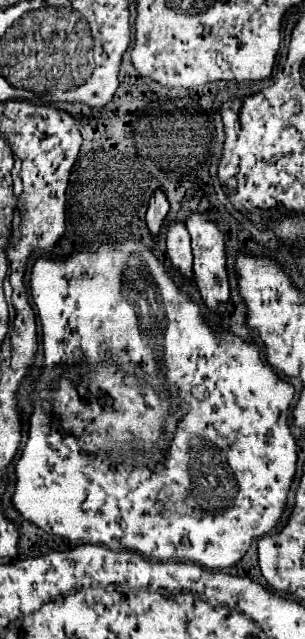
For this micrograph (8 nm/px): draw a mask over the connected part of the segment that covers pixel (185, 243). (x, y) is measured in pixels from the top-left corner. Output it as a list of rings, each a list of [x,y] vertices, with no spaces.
[[[172,224],[168,228],[168,256],[172,260],[172,266],[186,278],[194,278],[192,272],[192,248],[190,248],[190,236],[186,226]]]

